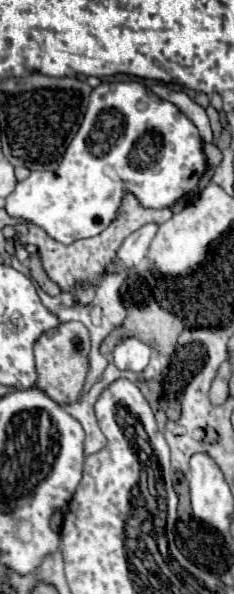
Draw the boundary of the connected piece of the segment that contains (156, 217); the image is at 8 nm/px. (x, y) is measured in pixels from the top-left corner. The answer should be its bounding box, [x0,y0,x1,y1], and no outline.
[28,196,172,288]

